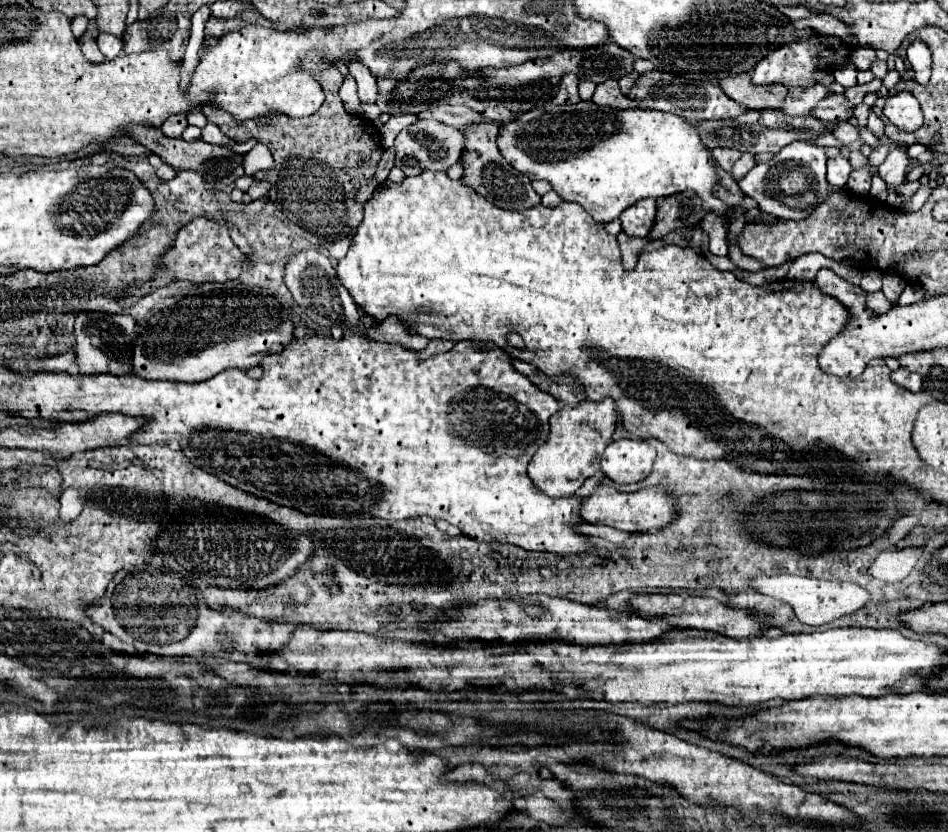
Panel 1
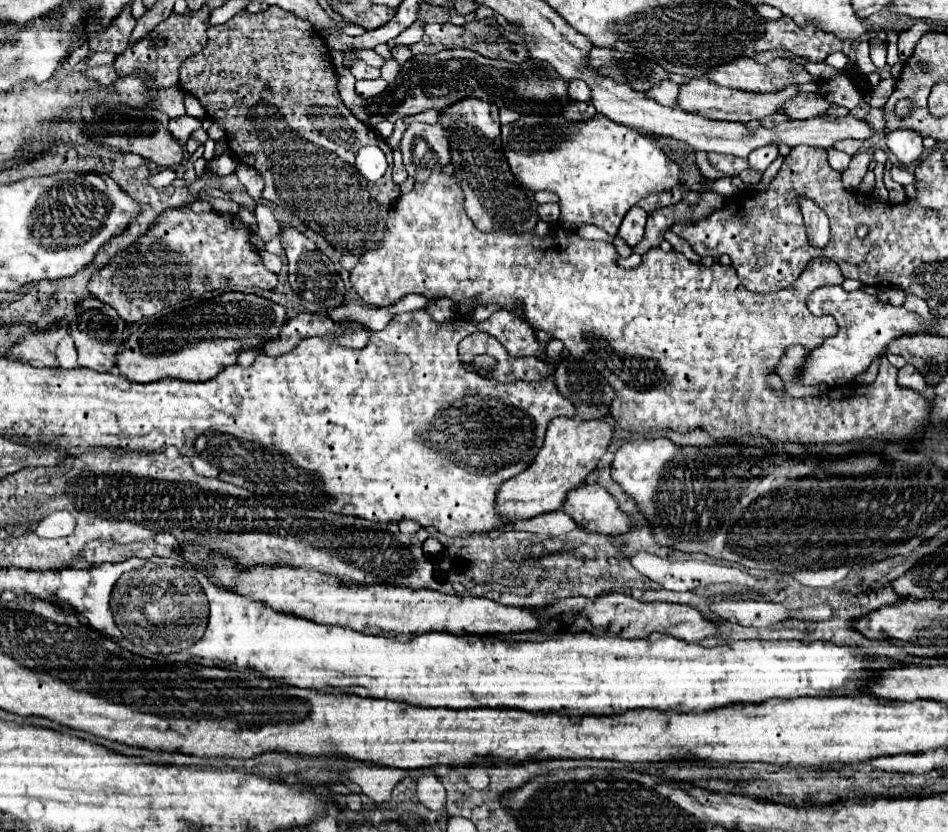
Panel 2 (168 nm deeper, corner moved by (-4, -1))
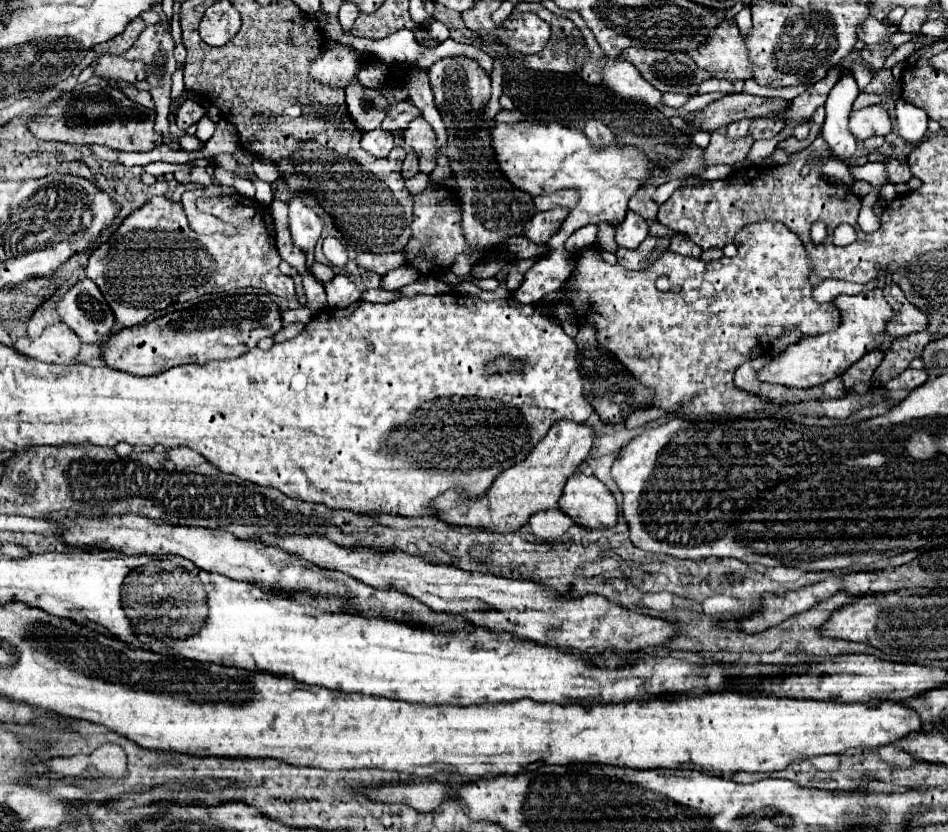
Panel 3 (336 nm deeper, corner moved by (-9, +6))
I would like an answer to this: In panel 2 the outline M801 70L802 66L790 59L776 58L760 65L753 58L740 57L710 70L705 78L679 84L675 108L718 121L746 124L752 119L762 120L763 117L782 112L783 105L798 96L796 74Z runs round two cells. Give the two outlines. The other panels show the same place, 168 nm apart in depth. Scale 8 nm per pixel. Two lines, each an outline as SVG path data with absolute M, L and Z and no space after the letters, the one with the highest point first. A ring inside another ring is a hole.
M745 56L710 70L706 78L722 87L743 92L777 93L796 84L796 74L801 70L802 66L790 59L776 58L760 65Z
M705 77L690 79L679 84L675 108L687 111L687 113L696 113L707 117L707 119L746 124L752 121L752 119L762 120L763 117L782 112L783 105L793 97L798 96L798 93L799 88L797 84L789 85L788 88L783 89L783 91L777 91L777 93L749 93L749 91L743 92L739 89L722 87Z

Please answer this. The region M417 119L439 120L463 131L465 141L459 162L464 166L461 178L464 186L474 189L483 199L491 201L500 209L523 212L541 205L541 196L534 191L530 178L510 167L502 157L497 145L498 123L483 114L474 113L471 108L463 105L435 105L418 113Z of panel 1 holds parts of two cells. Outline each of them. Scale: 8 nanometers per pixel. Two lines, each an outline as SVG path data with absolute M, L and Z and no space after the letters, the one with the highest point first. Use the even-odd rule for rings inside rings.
M435 105L418 113L417 119L439 120L460 131L463 131L469 124L491 122L483 114L474 113L471 108L463 105Z
M493 121L469 124L463 129L465 141L462 157L459 161L464 166L464 174L461 178L462 184L467 188L474 189L483 199L491 201L495 207L500 209L523 212L541 205L541 196L538 196L534 191L530 178L510 167L510 164L502 157L497 145L498 132L499 124Z

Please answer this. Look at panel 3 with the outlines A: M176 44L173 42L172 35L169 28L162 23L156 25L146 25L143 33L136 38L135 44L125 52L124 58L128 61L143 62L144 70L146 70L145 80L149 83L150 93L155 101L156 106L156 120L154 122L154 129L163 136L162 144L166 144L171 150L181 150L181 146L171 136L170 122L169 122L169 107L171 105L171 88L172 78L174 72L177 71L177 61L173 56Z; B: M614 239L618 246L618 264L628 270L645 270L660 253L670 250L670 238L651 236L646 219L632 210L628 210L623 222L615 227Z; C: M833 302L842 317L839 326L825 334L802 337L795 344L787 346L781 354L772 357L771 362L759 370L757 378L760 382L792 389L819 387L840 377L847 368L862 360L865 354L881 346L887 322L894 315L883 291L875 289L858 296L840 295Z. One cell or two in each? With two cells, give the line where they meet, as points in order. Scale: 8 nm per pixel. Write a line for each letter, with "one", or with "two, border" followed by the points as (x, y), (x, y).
A: one
B: two, border (650, 235), (636, 247), (618, 248)
C: one

